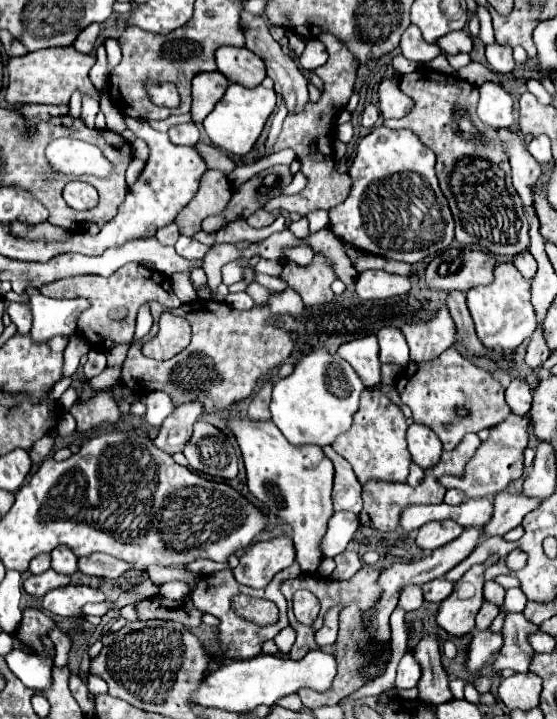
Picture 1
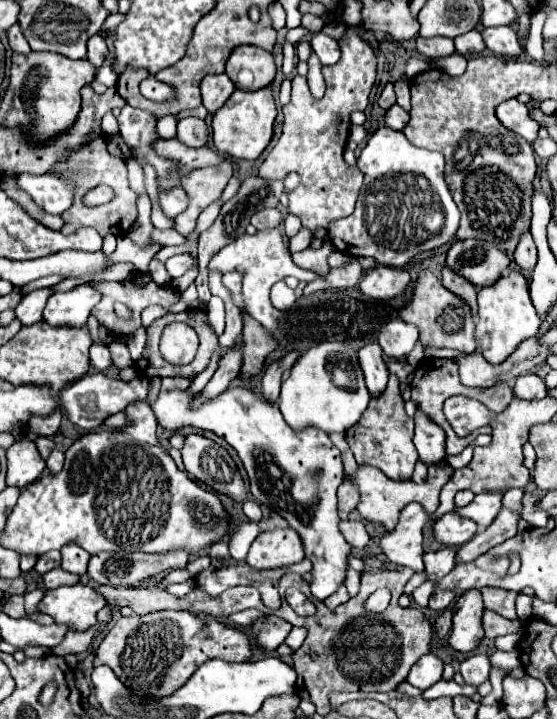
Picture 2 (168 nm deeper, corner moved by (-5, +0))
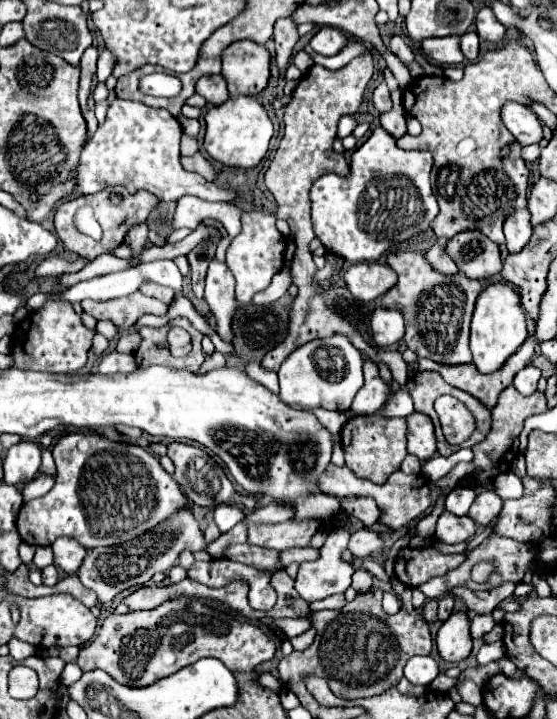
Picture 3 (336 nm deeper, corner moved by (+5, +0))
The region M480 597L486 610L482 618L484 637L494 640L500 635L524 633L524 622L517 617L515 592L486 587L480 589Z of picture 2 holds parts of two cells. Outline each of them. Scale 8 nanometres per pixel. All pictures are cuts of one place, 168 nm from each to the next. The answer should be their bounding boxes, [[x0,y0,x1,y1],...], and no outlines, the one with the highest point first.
[[480,587,518,620],[482,610,524,640]]

